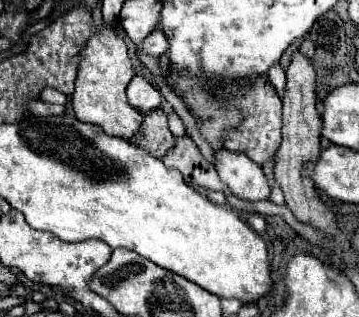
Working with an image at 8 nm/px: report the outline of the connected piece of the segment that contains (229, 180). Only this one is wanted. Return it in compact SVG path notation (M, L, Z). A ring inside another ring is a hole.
M218 150L216 152L216 172L224 184L242 200L268 200L270 184L262 168L254 164L242 152Z

